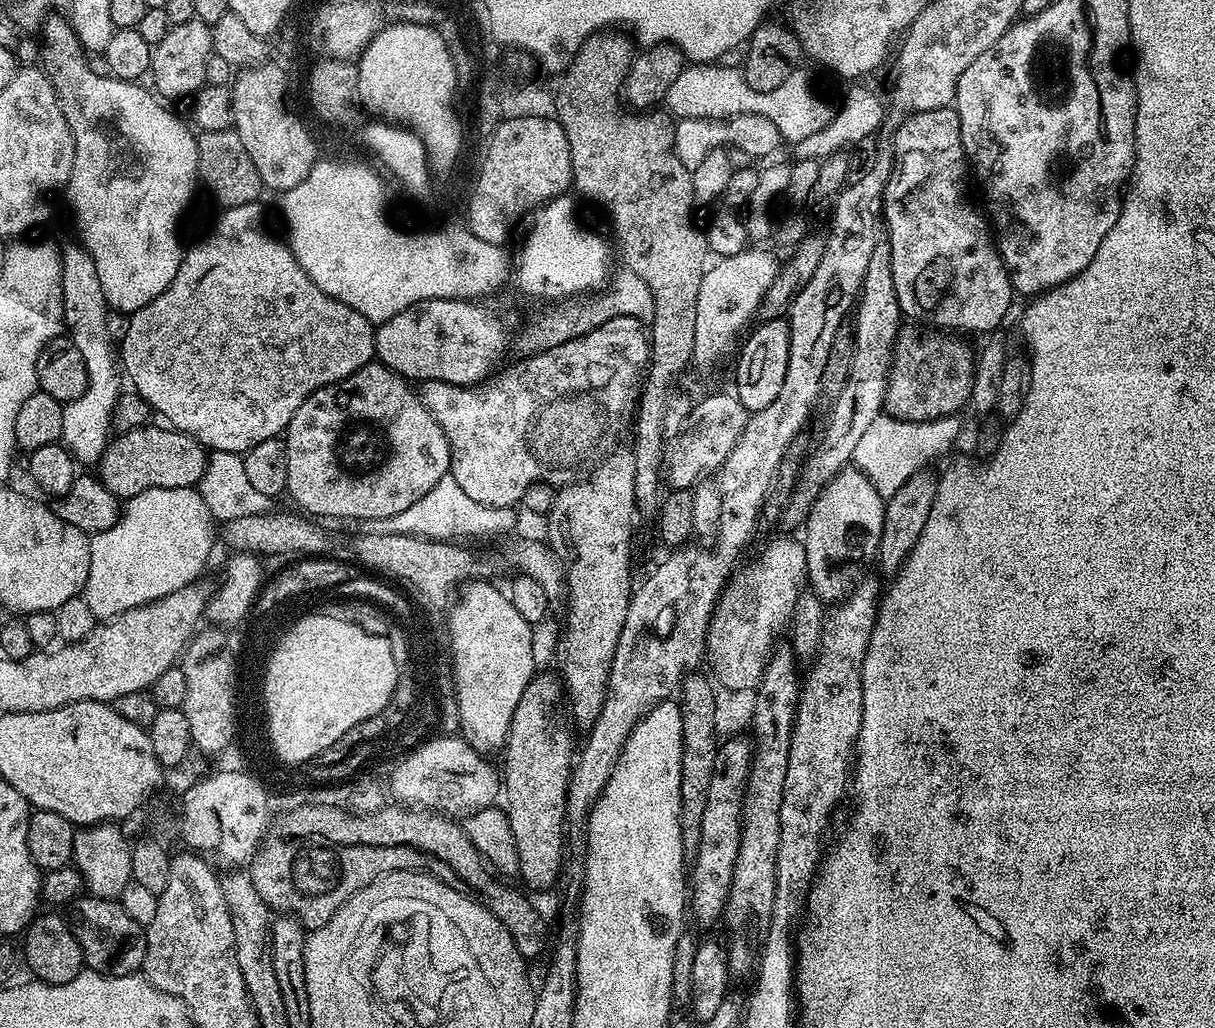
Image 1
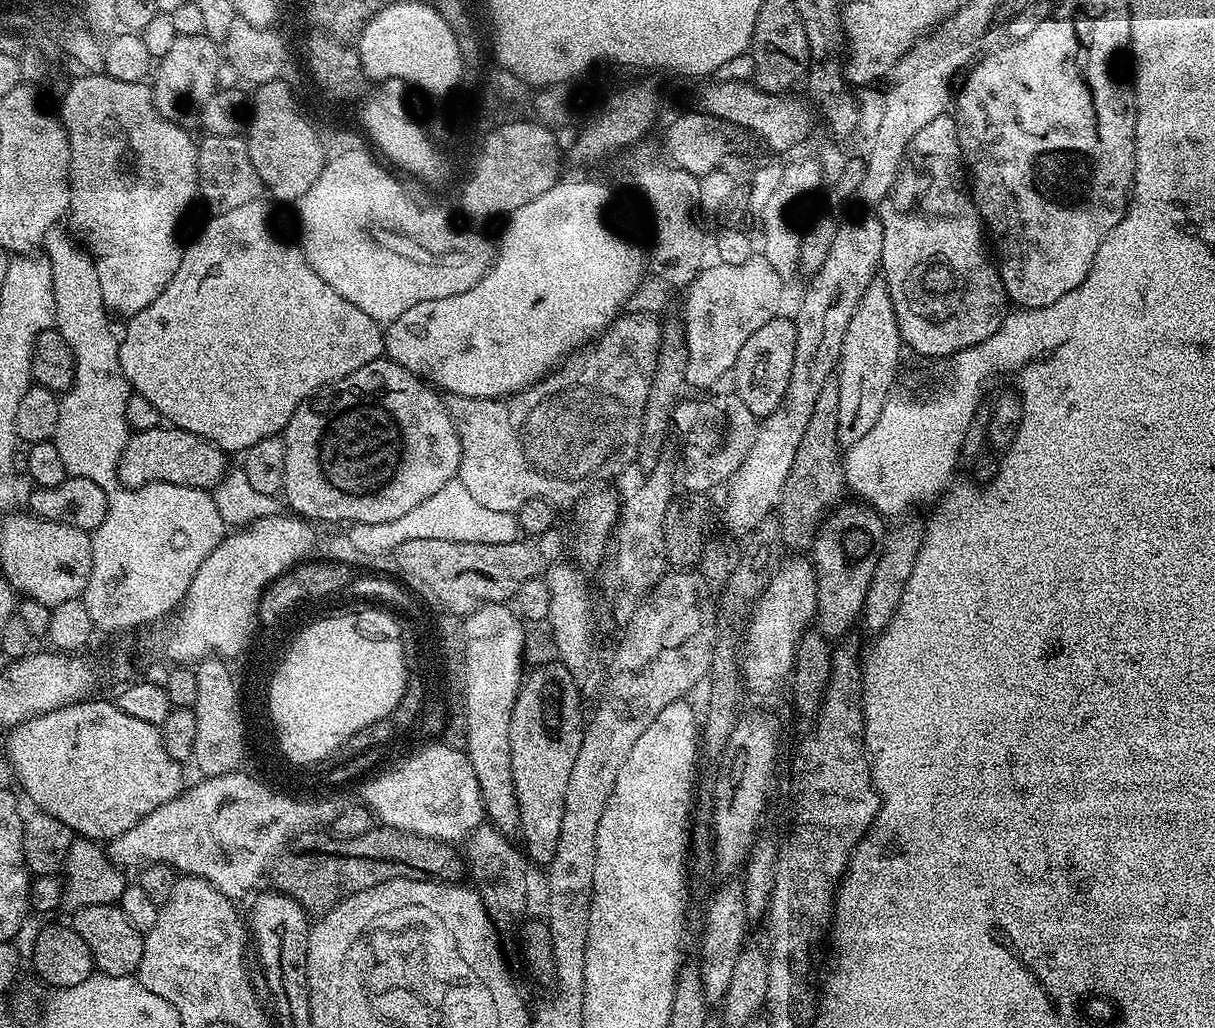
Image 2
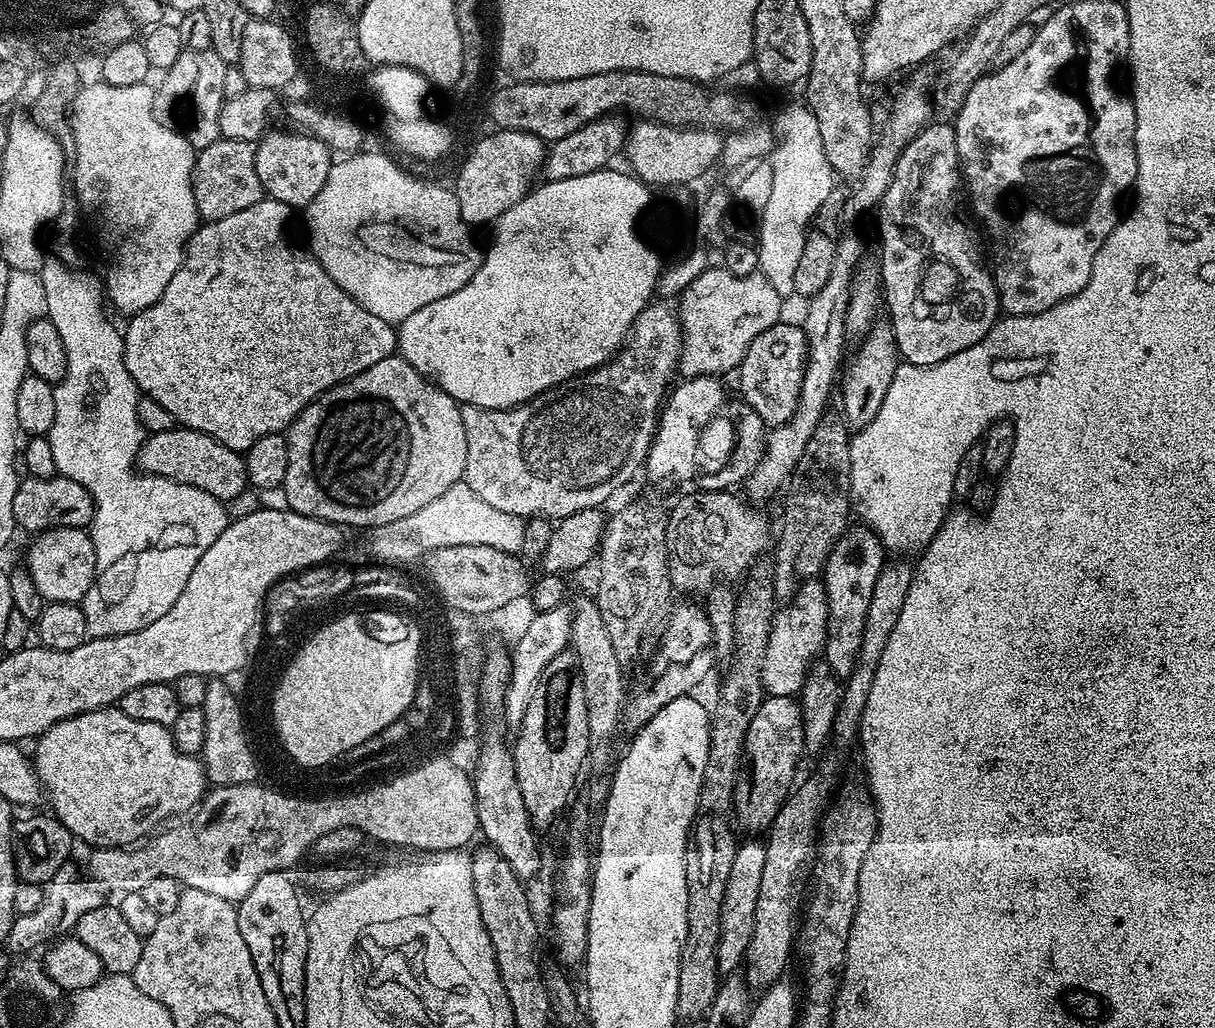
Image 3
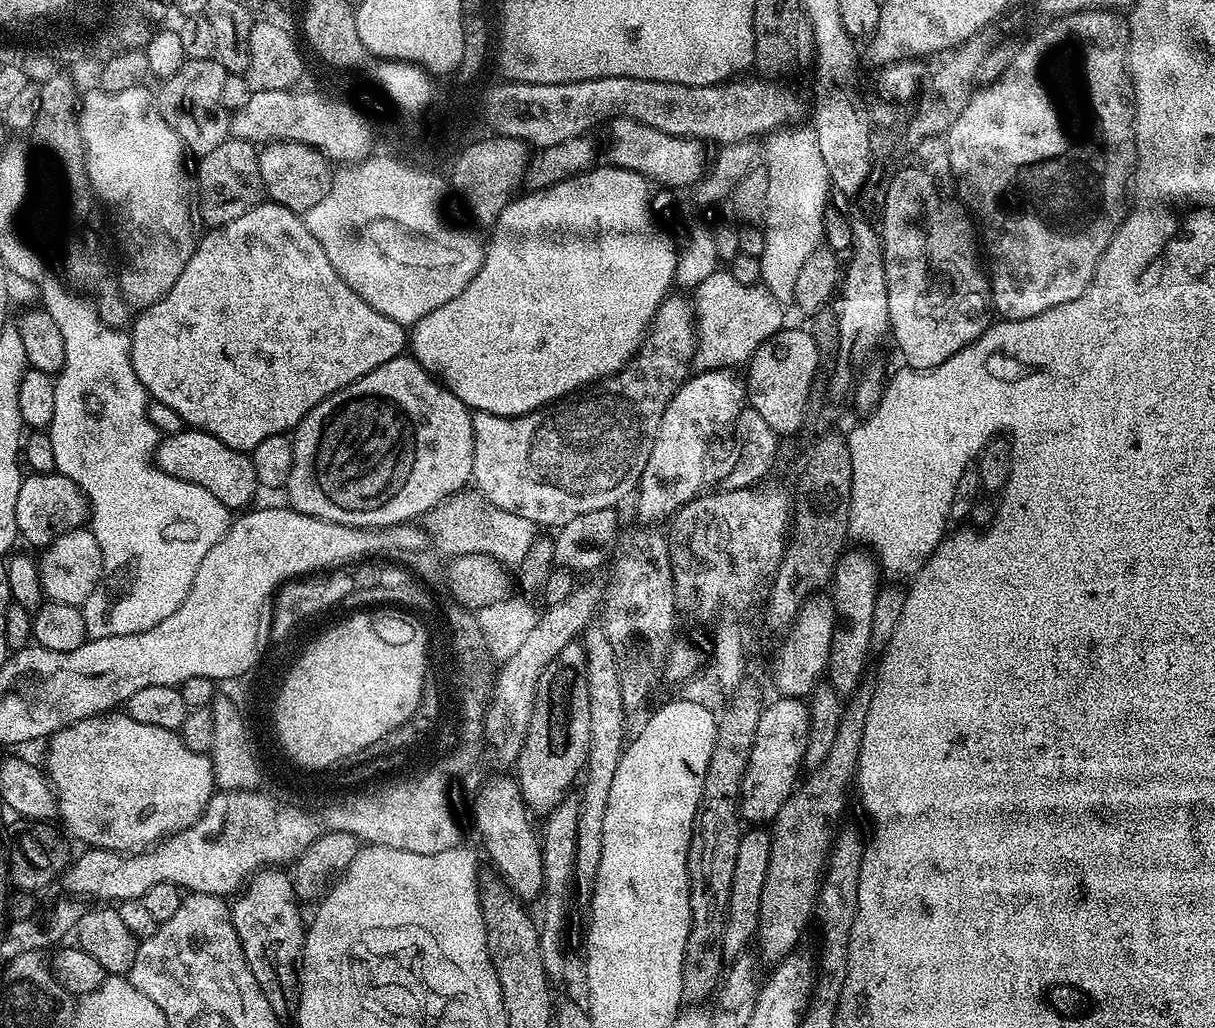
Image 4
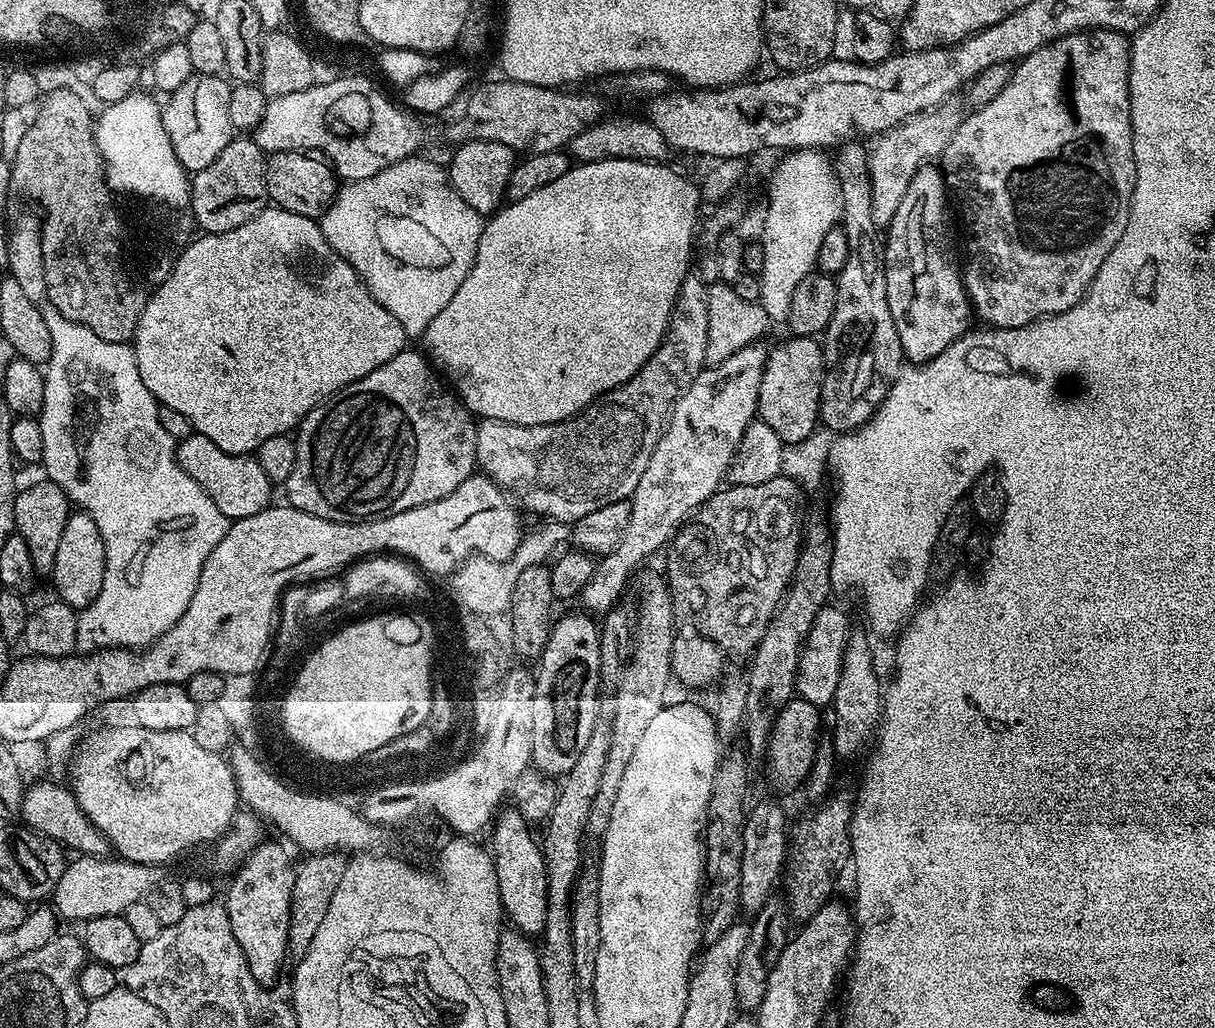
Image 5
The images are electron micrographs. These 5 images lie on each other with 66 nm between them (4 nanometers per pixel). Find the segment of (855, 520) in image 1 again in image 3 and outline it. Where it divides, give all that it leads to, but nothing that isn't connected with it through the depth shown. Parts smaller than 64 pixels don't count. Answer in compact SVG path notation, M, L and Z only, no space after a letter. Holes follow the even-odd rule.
M867 526L849 527L826 558L822 583L828 603L828 636L824 639L822 660L837 678L847 678L854 670L862 646L870 596L878 576L886 567L886 549L879 537Z

